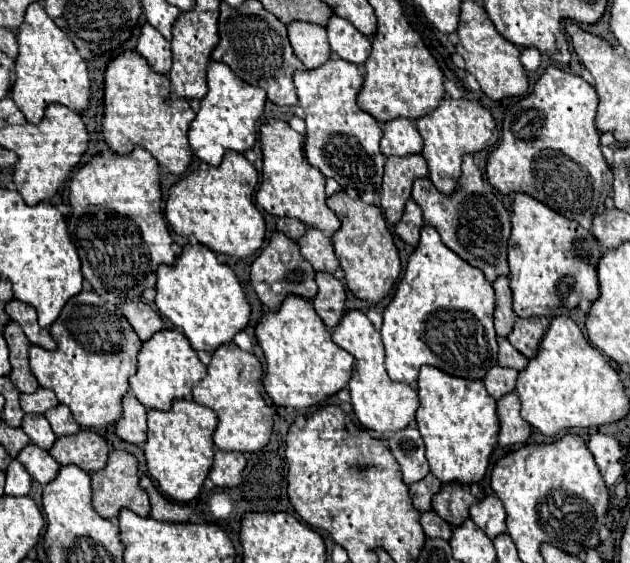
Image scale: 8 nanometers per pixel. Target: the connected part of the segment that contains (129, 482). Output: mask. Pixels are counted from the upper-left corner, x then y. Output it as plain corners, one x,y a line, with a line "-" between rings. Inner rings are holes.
114,450
108,454
108,462
104,470
98,470
96,474
90,474
92,478
92,506
98,510
102,518
116,518
120,508
128,508
136,512
138,516
148,516
150,504
148,494
138,486
138,464
136,458
124,450

